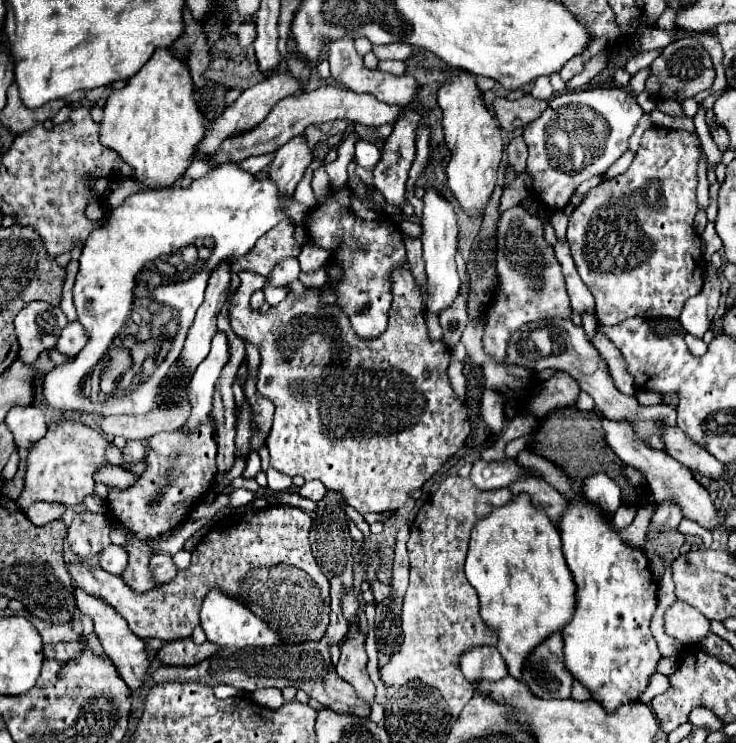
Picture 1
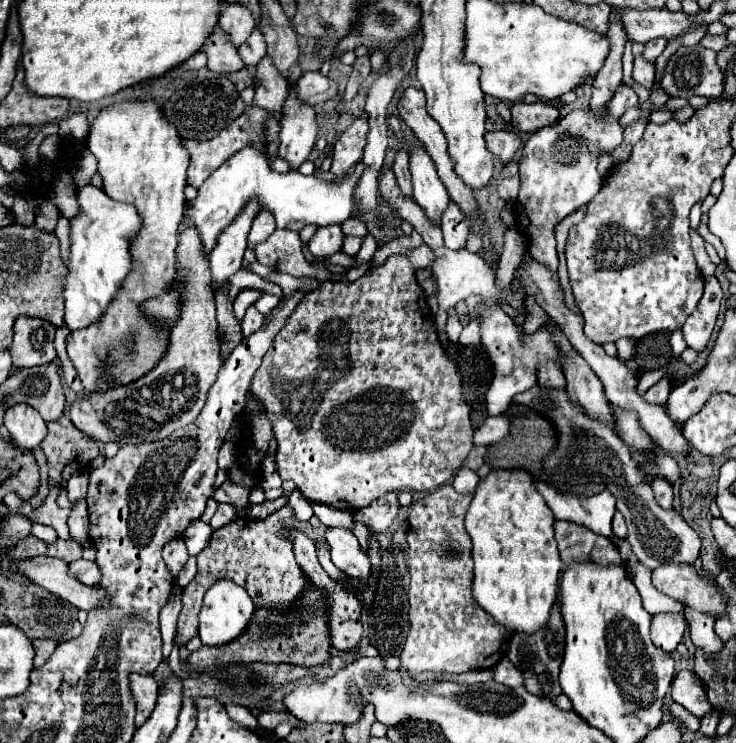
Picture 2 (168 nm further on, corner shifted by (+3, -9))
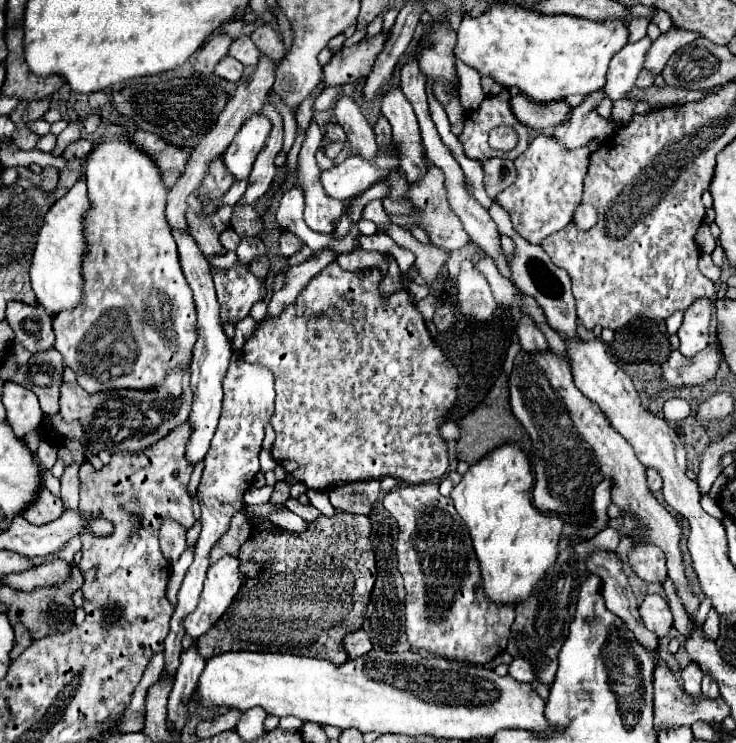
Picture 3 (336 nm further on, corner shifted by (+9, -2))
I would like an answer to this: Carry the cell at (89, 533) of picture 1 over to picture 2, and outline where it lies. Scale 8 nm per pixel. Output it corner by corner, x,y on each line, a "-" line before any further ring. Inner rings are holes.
80,497
78,501
74,501
72,511
68,515
68,527
70,527
70,535
78,545
86,545
88,543
88,509
86,509
86,497

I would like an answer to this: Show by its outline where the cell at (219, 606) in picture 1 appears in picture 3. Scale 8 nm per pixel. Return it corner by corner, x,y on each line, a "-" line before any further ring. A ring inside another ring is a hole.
224,556
214,566
210,566
206,572
200,604
186,618
186,632
194,640
206,634
228,610
240,586
242,578
238,572
238,560
234,556

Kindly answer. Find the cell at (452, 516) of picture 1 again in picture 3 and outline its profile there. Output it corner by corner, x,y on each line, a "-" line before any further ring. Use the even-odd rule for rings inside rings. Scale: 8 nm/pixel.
422,482
422,484
408,484
394,488
384,496
382,504
396,518
400,528
396,554
398,554
398,570
404,576
404,588
406,588
404,628
412,648
426,648
434,656
446,660
460,660
460,662
464,660
472,664
486,664
494,656
504,652
510,636
510,626
514,622
514,608
512,606
500,608
486,598
470,532
464,520
454,510
452,500
438,492
436,482

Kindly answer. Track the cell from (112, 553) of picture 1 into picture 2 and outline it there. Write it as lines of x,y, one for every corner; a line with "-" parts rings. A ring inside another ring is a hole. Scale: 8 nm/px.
78,559
68,563
68,575
76,577
84,585
94,585
100,579
100,567
96,567
96,563
90,563
86,559

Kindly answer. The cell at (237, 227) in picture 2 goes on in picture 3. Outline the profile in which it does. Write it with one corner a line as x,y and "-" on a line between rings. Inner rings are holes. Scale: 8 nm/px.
268,96
266,104
262,106
260,112
262,112
262,116
266,116
272,122
272,130
270,130
270,136
266,138
266,144
264,144
262,152
258,154
258,158
254,162
252,174
248,178
248,188
240,198
242,204
252,204
262,194
268,192
270,182
272,182
272,178
276,174
274,158
282,150
282,116
278,116
278,112
274,110
274,102
270,100
270,96

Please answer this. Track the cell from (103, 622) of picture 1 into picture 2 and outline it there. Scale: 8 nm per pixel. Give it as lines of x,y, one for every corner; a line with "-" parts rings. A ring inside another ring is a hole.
132,675
132,695
136,699
136,727
140,727
154,711
158,683
152,675

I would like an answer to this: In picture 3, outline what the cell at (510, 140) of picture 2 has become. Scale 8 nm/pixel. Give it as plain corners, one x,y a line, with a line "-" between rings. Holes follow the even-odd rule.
502,90
496,96
488,96
478,112
466,114
464,132
460,134
460,144
464,146
464,154
472,160
488,160
492,156
514,160
514,156
522,154
528,148
528,128
520,124
510,112
510,94
-
510,126
518,134
518,146
510,152
492,150
488,144
488,134
492,128

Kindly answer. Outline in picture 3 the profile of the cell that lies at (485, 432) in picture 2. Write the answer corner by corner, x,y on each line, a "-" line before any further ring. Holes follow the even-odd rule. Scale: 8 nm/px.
448,420
442,428
440,428
440,434
446,438
446,440
456,440
460,436
460,424
454,422
454,420

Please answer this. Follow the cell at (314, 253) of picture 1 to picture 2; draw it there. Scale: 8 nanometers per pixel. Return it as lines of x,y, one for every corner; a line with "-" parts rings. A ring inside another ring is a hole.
334,223
334,225
318,227
314,237
310,239
308,247
318,257
330,257
342,249
342,243
344,243
342,227
338,223

